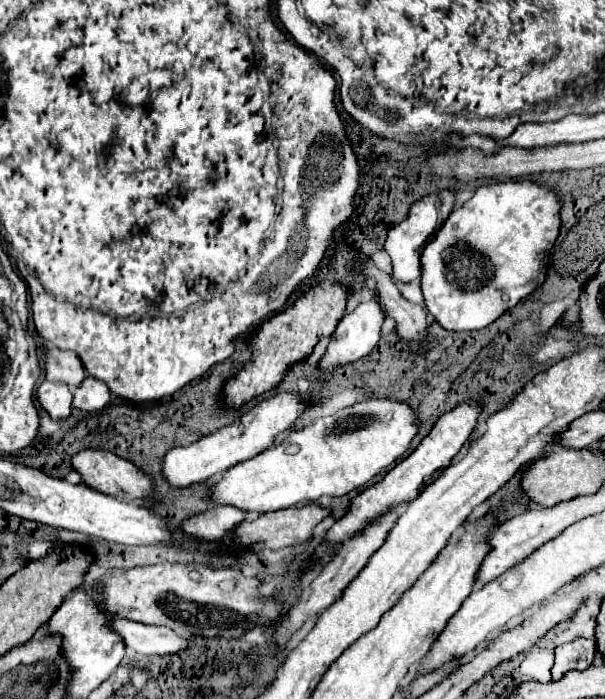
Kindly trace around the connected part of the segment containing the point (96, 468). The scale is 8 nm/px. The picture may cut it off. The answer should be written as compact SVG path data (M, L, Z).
M84 449L72 457L72 469L80 473L82 483L98 489L100 493L106 493L108 497L120 499L120 501L140 501L150 493L150 477L136 469L128 459L118 457L112 451L102 449Z

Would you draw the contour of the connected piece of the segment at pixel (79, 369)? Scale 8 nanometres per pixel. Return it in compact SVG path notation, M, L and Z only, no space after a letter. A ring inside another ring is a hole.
M54 347L46 353L46 379L78 387L86 379L86 369L76 353Z

